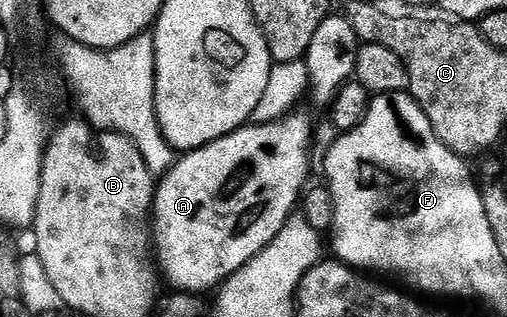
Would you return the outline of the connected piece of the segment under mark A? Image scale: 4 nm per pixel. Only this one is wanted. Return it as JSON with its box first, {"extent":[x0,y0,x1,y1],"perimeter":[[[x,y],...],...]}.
{"extent":[154,113,312,296],"perimeter":[[[288,113],[284,118],[268,125],[245,124],[234,133],[222,136],[202,148],[187,151],[183,156],[177,157],[172,167],[168,169],[168,173],[159,179],[154,203],[154,258],[163,277],[165,279],[168,277],[176,285],[173,287],[177,291],[197,296],[203,295],[205,293],[203,290],[215,291],[231,274],[238,272],[238,268],[245,266],[250,259],[258,256],[258,252],[262,252],[262,248],[269,246],[274,236],[278,236],[278,232],[282,232],[284,225],[293,217],[292,209],[295,206],[297,209],[302,198],[302,191],[309,185],[308,169],[312,166],[312,118],[308,114],[298,113]]]}

